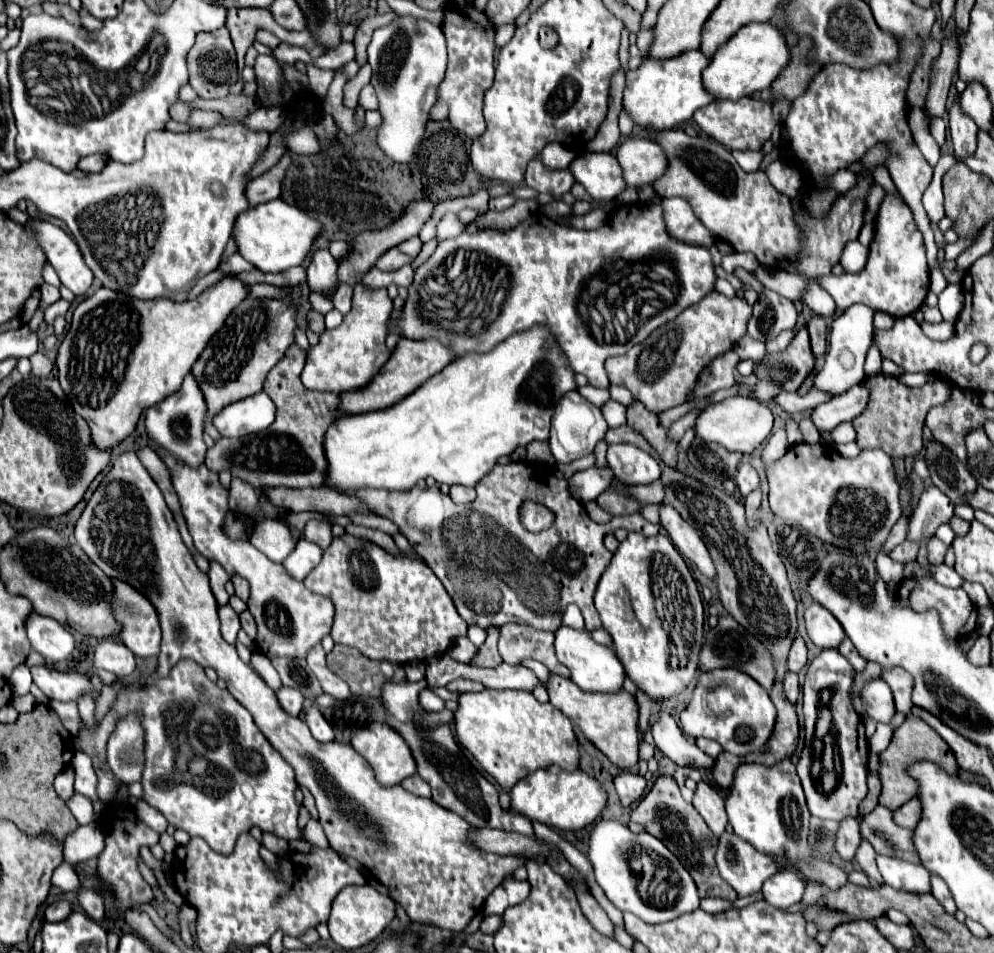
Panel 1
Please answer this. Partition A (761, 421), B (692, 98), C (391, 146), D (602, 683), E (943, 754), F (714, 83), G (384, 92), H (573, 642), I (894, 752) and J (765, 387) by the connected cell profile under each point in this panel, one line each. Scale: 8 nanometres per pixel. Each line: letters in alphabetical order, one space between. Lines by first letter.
A
B
C G
D H
E I
F
J

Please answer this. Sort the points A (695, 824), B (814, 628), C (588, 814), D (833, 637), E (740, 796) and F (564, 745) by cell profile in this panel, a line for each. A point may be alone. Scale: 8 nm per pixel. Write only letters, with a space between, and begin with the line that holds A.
A
B D
C
E
F

